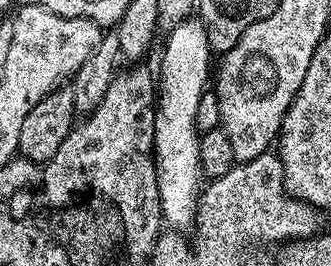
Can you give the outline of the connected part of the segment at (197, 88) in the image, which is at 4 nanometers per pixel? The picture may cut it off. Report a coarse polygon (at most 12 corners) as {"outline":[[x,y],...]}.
{"outline":[[200,19],[170,30],[153,157],[166,224],[203,190],[196,114],[211,83]]}

